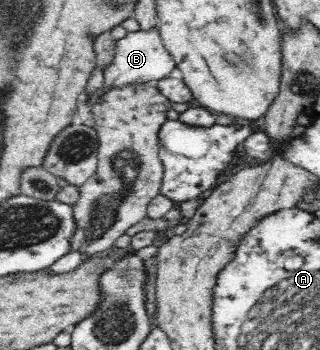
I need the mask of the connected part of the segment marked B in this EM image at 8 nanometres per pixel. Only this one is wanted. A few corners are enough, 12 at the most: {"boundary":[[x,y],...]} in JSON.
{"boundary":[[158,28],[116,41],[99,102],[113,87],[156,83],[176,65]]}

